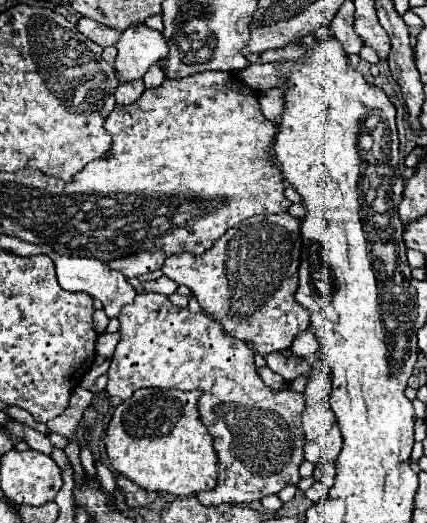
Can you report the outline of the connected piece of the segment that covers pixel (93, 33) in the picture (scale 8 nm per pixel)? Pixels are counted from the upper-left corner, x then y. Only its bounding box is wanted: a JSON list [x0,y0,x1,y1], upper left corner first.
[77,17,121,47]

